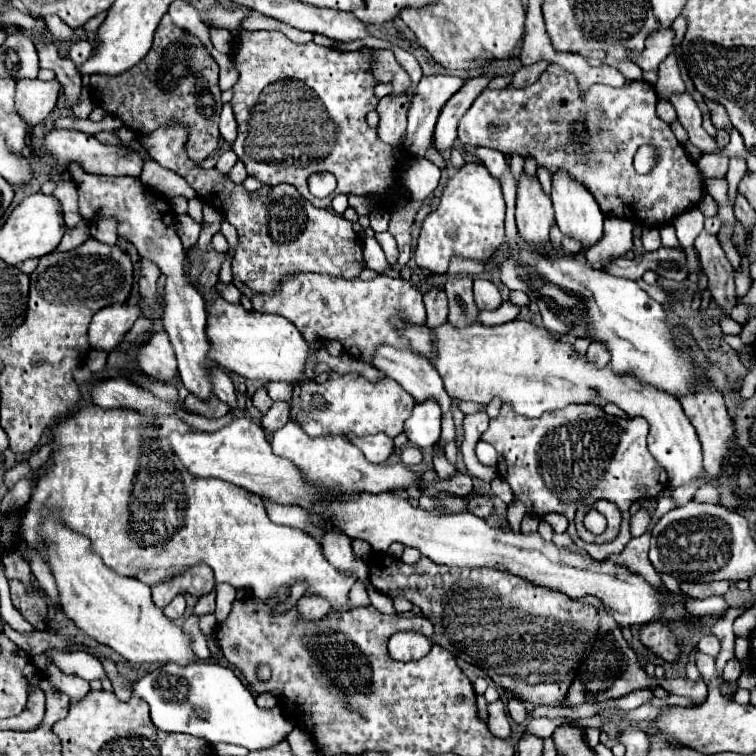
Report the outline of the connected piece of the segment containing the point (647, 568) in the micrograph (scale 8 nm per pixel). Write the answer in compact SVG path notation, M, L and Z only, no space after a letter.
M647 530L647 532L645 532L643 536L639 536L639 538L633 538L633 540L625 546L625 550L623 550L621 554L611 556L609 560L619 562L619 564L625 566L627 570L641 574L647 582L651 582L653 586L659 586L659 588L661 588L663 582L661 582L657 570L653 568L653 564L651 564L649 558L647 558L649 538L651 538L651 530Z

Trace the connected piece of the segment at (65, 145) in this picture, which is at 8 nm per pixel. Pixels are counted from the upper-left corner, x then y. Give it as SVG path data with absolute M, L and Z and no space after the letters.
M55 130L49 136L45 136L45 150L57 160L59 166L69 162L79 162L85 170L91 174L107 174L107 176L141 176L143 170L143 158L137 150L125 148L125 146L111 146L103 144L97 138L77 132L77 130Z

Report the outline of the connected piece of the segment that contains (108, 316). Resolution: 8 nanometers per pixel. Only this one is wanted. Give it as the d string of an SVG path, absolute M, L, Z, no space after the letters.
M113 304L107 308L101 308L89 326L89 344L95 350L111 352L123 336L131 330L135 320L141 316L141 308L137 304Z

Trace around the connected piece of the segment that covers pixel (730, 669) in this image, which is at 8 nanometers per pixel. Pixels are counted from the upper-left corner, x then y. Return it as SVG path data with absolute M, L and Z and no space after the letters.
M733 658L727 662L723 671L723 677L726 681L735 681L740 677L742 672L743 667L740 662L736 658Z

